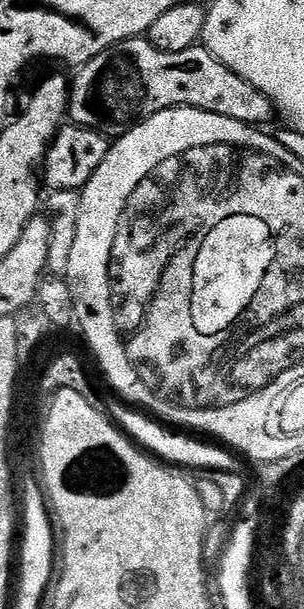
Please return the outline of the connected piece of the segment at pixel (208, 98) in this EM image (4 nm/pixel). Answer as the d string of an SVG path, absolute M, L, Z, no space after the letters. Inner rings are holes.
M146 38L125 40L81 65L77 72L78 77L72 80L68 88L69 119L77 127L94 128L103 132L107 138L117 138L125 132L131 132L137 124L143 124L148 118L152 118L152 114L160 114L169 108L199 108L255 126L266 126L266 123L276 116L274 103L267 96L256 90L252 82L244 82L240 74L228 70L228 66L224 66L224 62L217 60L204 46L179 52L165 52Z

